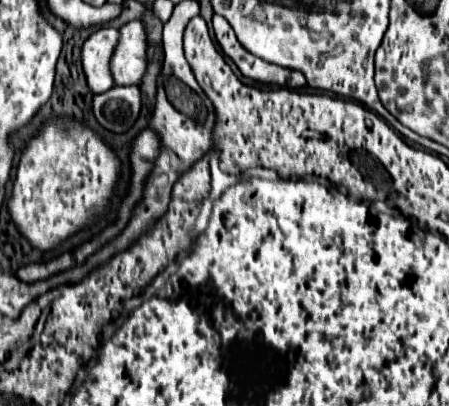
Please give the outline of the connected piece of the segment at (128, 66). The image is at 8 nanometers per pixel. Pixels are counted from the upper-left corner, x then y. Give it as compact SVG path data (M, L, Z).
M130 21L120 29L118 47L110 59L110 73L116 85L138 85L146 69L146 33L140 21Z

